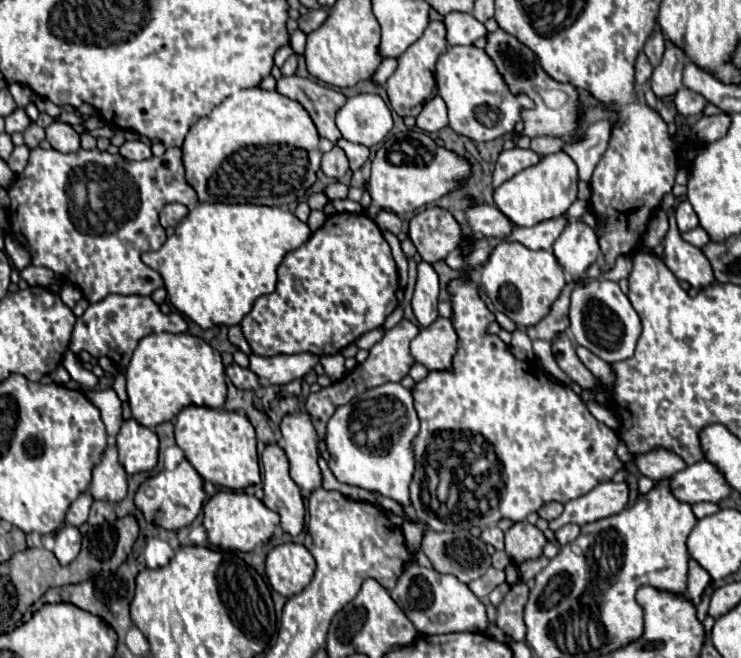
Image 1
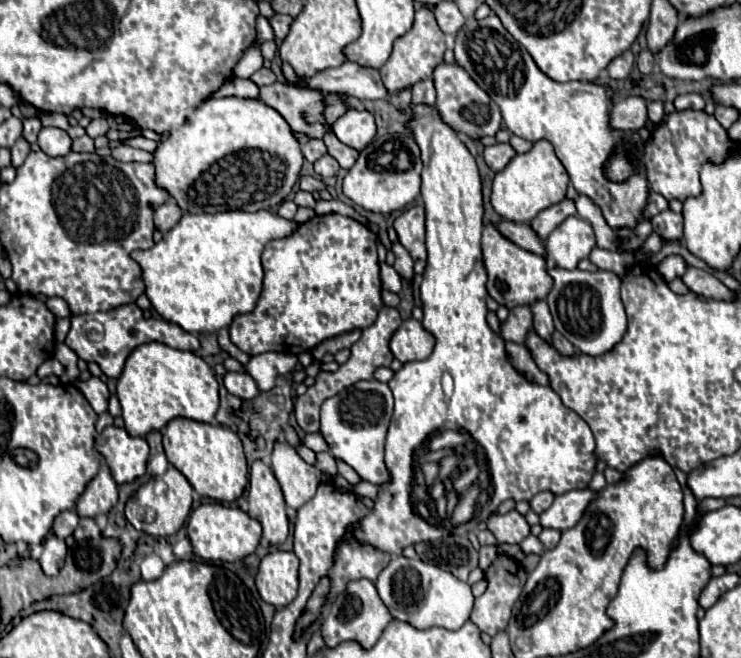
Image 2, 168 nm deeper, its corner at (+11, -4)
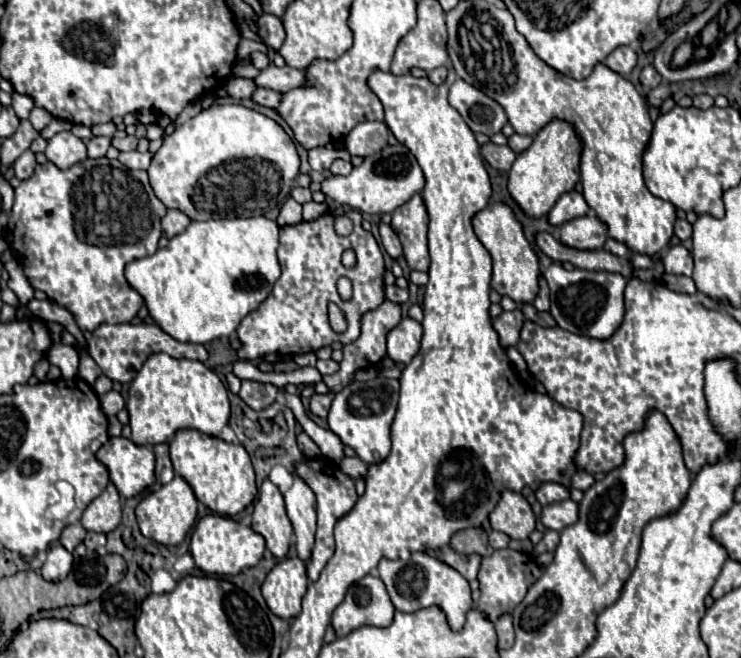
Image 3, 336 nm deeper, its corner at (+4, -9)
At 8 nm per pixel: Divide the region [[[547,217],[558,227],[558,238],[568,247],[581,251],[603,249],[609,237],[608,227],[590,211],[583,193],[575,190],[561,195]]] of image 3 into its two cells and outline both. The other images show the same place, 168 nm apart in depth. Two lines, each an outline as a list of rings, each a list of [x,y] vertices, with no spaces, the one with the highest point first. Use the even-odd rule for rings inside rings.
[[[572,190],[558,198],[547,217],[553,226],[562,226],[566,221],[591,213],[588,203],[583,199],[583,193]]]
[[[592,212],[566,221],[558,227],[557,235],[564,245],[581,251],[603,249],[609,237],[608,227]]]

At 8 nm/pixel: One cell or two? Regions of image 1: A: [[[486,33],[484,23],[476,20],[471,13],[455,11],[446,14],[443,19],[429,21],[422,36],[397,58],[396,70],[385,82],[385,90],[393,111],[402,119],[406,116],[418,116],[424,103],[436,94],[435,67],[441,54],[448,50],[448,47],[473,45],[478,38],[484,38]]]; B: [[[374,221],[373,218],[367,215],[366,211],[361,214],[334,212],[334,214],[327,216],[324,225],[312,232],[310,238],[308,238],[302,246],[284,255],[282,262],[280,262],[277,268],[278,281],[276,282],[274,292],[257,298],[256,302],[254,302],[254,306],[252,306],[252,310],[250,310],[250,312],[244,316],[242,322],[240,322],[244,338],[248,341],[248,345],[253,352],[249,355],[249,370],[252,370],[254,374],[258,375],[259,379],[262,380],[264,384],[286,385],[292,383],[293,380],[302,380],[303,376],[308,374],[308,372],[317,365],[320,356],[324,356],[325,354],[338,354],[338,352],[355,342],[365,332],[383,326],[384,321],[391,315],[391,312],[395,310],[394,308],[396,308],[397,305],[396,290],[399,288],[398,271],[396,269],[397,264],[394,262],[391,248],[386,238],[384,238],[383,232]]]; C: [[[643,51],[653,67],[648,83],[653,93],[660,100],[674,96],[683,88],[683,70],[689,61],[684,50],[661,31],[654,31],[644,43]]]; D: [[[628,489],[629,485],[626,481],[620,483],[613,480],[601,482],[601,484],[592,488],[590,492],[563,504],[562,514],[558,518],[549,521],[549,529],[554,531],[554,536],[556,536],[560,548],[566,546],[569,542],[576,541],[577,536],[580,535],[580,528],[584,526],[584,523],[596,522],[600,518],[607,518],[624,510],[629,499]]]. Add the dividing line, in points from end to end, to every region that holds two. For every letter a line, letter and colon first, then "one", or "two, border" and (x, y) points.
A: two, border (443, 19), (446, 31), (445, 39), (449, 46)
B: two, border (252, 353), (257, 355), (273, 355), (282, 352), (300, 353), (308, 351), (319, 356)
C: two, border (667, 39), (664, 42), (664, 49), (659, 64), (653, 67)
D: two, border (580, 527), (575, 523), (568, 522), (554, 532)

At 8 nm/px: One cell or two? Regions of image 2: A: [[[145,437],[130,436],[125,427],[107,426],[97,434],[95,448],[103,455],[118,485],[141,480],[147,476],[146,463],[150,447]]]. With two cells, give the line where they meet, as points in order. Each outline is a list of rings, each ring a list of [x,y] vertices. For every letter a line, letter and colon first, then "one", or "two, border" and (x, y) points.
A: one

